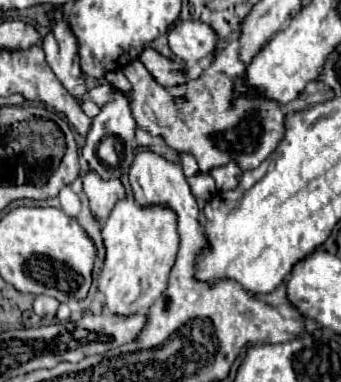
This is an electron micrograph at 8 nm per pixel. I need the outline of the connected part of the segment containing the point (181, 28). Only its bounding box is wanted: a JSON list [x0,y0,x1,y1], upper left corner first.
[168,21,218,79]

